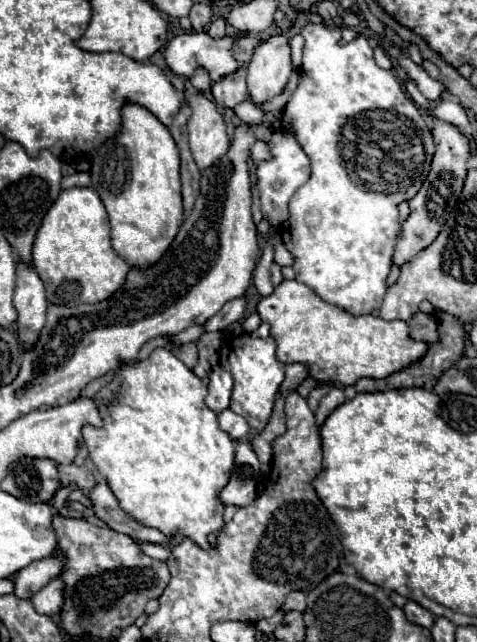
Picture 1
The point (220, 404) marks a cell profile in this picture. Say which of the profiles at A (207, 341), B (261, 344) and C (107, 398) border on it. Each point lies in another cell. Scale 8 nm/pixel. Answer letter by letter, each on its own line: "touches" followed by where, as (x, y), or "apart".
A: touches (210, 373)
B: touches (233, 381)
C: touches (205, 401)

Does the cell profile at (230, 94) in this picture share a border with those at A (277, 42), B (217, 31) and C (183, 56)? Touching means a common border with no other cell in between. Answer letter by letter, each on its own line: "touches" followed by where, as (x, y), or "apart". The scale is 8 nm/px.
A: touches (246, 82)
B: apart
C: touches (228, 75)

